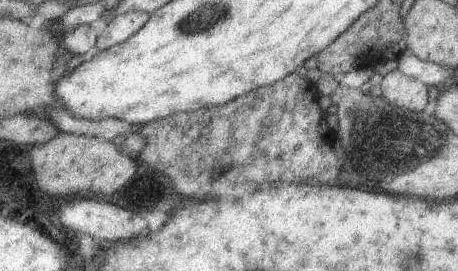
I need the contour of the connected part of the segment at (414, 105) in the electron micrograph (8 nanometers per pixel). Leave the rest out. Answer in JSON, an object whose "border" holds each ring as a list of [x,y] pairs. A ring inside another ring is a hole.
{"border":[[[397,69],[383,76],[377,92],[390,104],[413,114],[424,111],[428,102],[427,86]]]}

